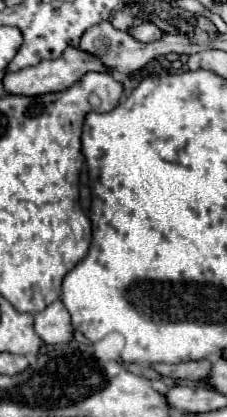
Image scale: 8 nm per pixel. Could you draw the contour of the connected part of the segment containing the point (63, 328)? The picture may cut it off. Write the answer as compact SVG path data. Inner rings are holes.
M55 300L43 312L35 314L35 332L41 336L45 344L61 344L73 340L71 316L61 300ZM69 326L69 336L67 336Z

